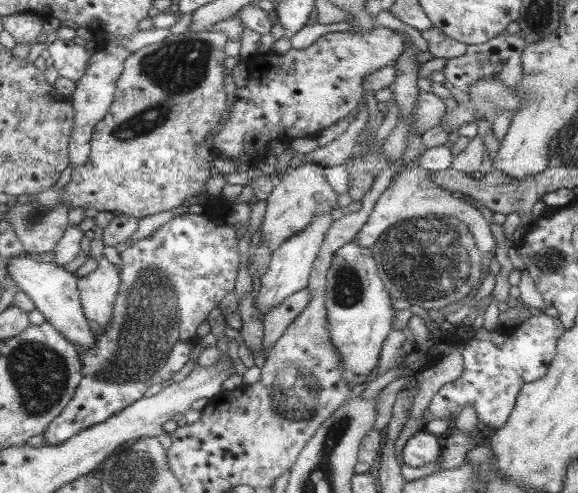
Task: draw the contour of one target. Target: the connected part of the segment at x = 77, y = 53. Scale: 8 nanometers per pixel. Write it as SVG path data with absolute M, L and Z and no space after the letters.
M62 39L54 41L47 50L54 59L53 66L58 71L59 76L74 82L82 79L82 75L88 67L88 61L92 57L92 53L85 47Z

